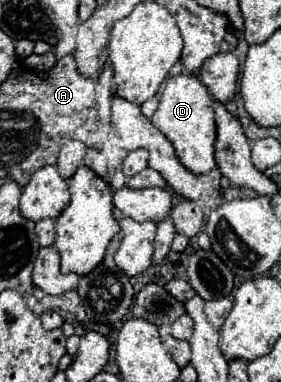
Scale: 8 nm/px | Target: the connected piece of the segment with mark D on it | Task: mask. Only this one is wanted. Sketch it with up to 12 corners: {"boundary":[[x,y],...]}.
{"boundary":[[169,77],[151,123],[193,173],[217,167],[211,95]]}

